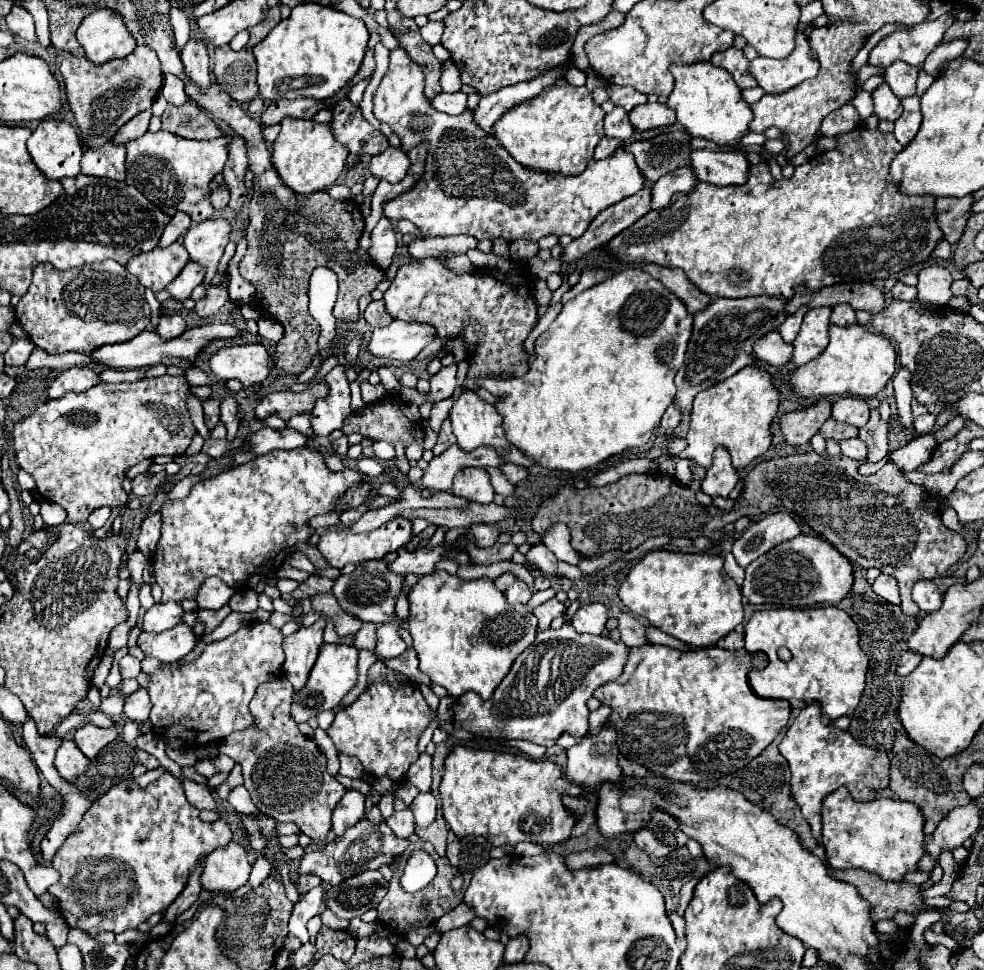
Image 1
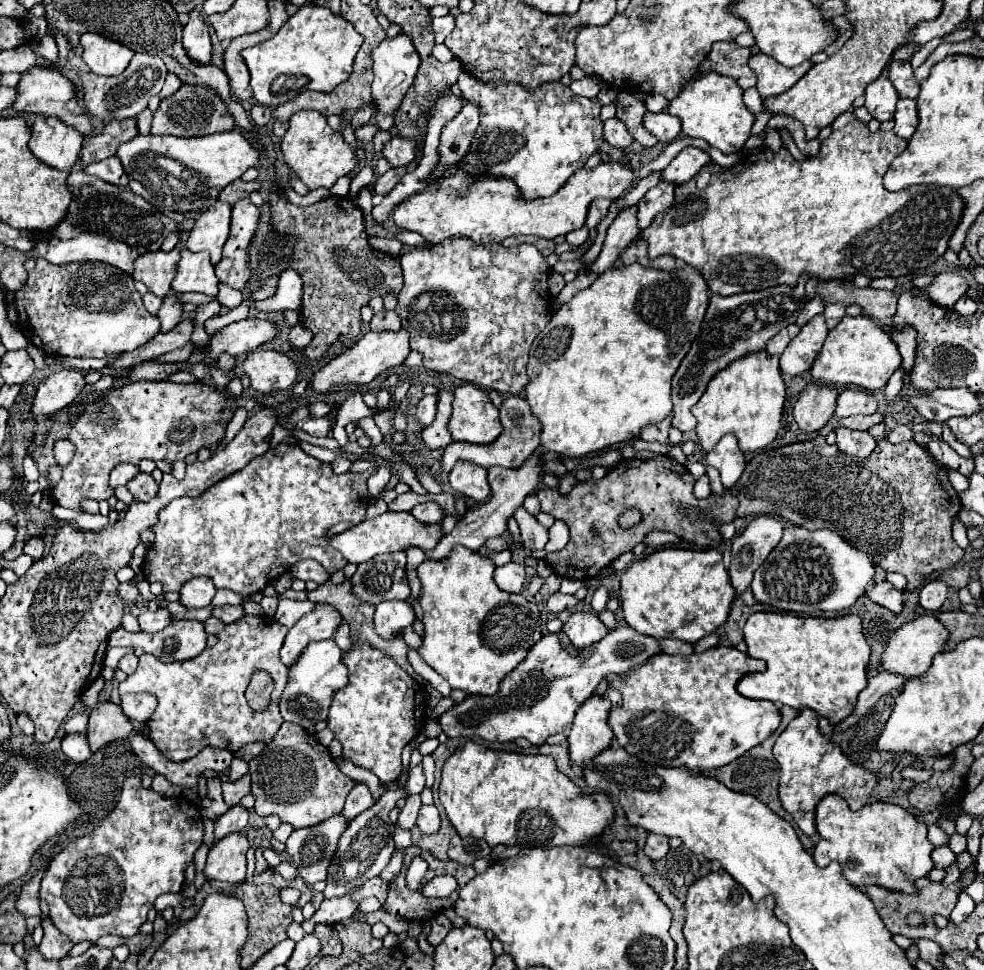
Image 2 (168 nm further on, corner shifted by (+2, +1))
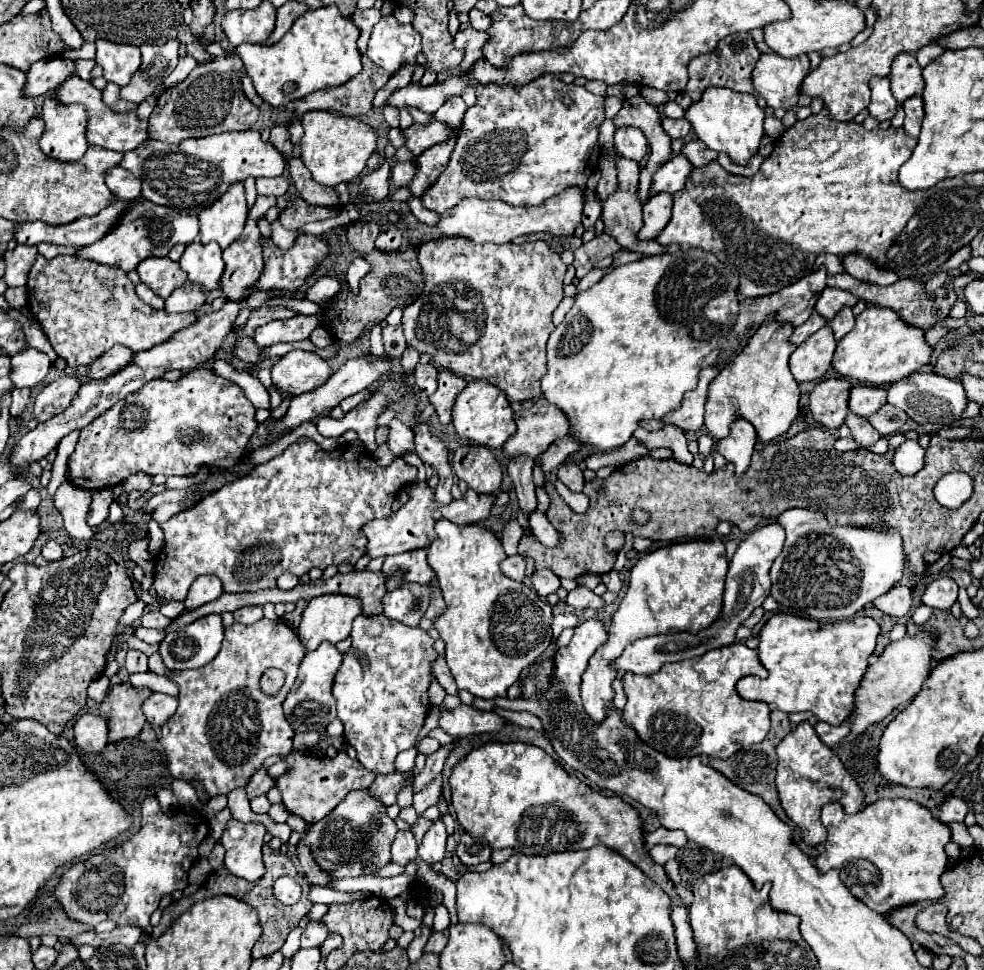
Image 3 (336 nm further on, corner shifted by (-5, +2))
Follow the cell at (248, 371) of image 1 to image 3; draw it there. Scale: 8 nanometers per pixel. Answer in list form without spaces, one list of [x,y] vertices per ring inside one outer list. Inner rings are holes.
[[[292,350],[290,354],[278,358],[272,368],[272,382],[282,394],[304,394],[324,384],[332,370],[328,364],[304,350]]]

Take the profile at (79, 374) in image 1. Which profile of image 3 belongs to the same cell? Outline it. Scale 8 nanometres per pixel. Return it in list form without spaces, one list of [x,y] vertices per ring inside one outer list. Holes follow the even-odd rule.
[[[62,376],[48,386],[44,386],[34,400],[34,416],[38,422],[50,420],[52,416],[64,412],[68,404],[72,404],[72,396],[76,396],[76,388],[80,388],[80,380],[76,376]]]

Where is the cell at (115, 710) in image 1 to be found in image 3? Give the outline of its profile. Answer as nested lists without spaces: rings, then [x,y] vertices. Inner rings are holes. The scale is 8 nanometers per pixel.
[[[262,618],[250,626],[232,624],[230,628],[226,628],[222,648],[210,664],[194,670],[172,672],[170,680],[178,686],[178,710],[172,714],[172,718],[168,718],[168,722],[160,726],[160,744],[168,756],[170,774],[182,780],[196,778],[204,784],[208,796],[218,796],[228,794],[238,786],[244,786],[252,772],[260,768],[268,756],[288,754],[292,750],[294,732],[290,724],[284,720],[282,702],[296,680],[302,656],[304,646],[300,644],[298,634],[290,626],[286,626],[280,618],[278,620]],[[266,668],[280,668],[286,674],[286,682],[276,696],[266,696],[258,686],[260,676]]]

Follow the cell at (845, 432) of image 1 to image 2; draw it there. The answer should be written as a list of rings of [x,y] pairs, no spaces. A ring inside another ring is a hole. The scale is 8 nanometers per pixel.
[[[873,413],[873,415],[867,415],[867,417],[863,417],[863,415],[855,415],[855,417],[845,417],[845,419],[839,419],[839,423],[837,425],[845,425],[845,427],[849,427],[849,429],[861,429],[861,431],[867,431],[867,429],[871,429],[873,425],[879,425],[879,423],[883,423],[883,413]]]

